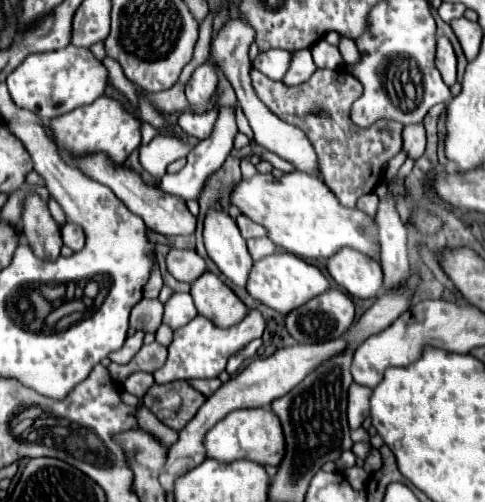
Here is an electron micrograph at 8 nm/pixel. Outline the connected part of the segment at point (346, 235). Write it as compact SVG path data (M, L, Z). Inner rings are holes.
M290 172L280 180L268 180L264 174L256 174L250 180L242 178L230 194L230 204L256 224L264 226L266 236L276 246L282 246L286 252L304 260L326 260L344 246L366 256L378 252L380 240L374 218L358 208L344 208L320 178L306 176L304 172ZM360 226L366 228L366 234L358 232Z

